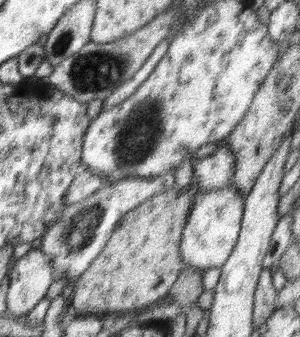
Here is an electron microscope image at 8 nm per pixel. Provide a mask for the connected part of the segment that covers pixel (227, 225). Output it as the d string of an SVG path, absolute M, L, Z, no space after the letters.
M229 187L215 189L213 198L197 198L197 216L188 216L180 240L180 255L187 267L203 270L226 263L240 235L245 198L247 195Z

